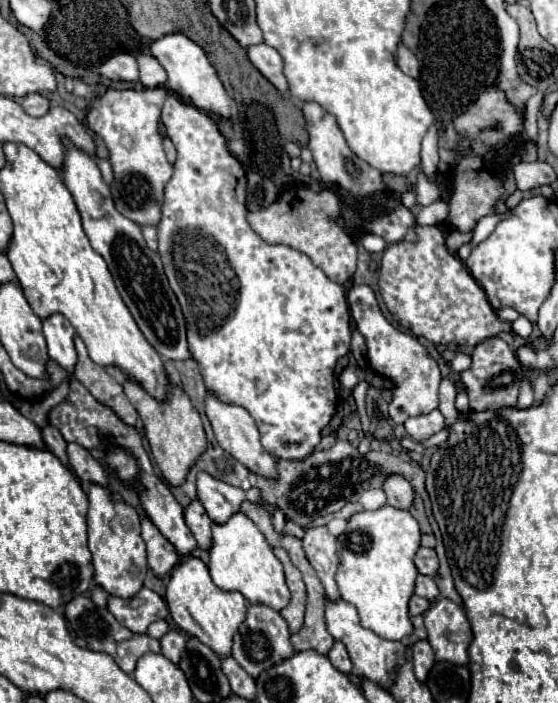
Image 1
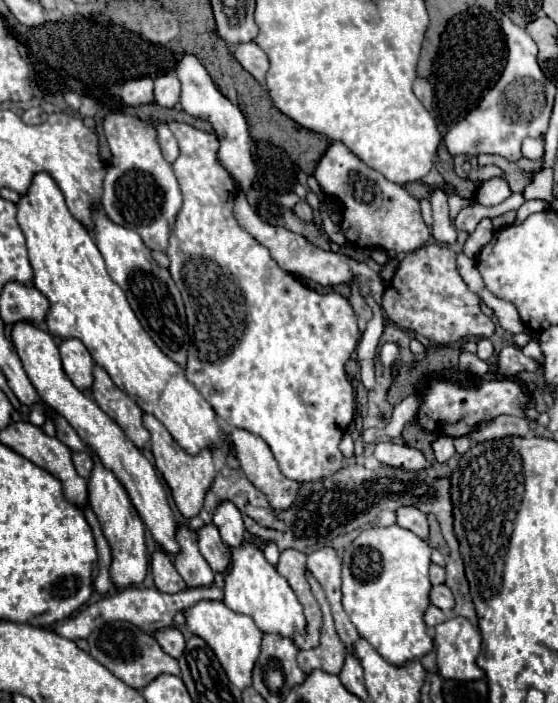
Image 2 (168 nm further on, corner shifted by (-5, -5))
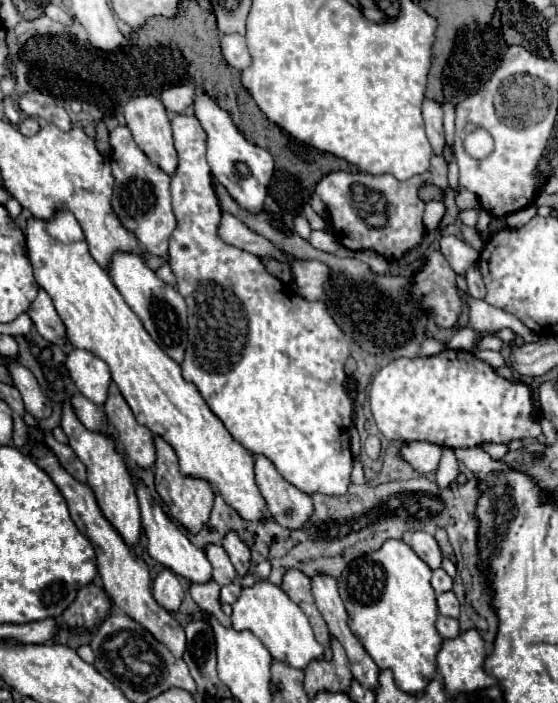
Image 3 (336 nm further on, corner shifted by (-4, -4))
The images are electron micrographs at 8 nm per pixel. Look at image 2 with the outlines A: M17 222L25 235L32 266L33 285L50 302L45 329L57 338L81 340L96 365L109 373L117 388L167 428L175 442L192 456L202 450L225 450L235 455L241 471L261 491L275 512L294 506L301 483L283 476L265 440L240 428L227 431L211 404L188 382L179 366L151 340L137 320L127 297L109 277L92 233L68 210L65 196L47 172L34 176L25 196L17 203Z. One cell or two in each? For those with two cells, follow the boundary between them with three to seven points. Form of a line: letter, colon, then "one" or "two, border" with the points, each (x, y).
A: two, border (228, 431), (227, 438), (233, 445), (235, 455)

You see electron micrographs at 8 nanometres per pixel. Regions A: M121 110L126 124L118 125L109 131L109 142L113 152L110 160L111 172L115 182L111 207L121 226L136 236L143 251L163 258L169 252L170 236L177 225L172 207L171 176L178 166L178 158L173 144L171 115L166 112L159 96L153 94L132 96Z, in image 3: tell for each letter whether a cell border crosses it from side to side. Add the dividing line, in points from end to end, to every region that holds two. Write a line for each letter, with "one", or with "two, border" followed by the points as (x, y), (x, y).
A: two, border (126, 124), (137, 146), (170, 176)

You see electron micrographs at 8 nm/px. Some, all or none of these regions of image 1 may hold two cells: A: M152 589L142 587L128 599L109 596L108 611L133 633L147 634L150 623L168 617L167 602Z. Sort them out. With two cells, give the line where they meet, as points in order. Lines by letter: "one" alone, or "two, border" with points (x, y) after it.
A: one

